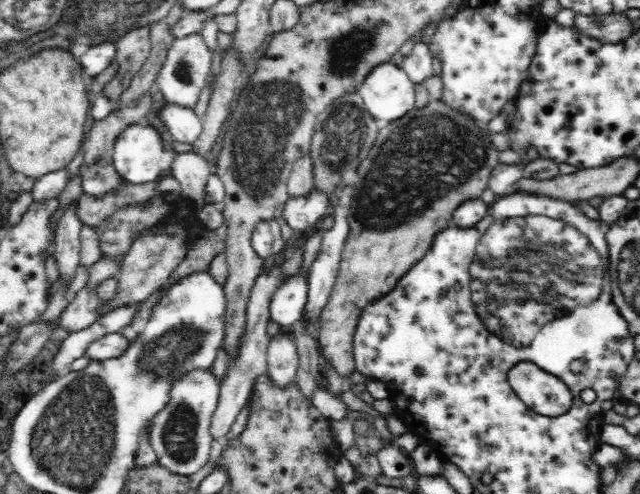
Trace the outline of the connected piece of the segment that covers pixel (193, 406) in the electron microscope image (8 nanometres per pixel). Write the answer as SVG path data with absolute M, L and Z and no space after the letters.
M211 367L208 370L192 370L170 386L170 401L153 417L148 440L156 451L157 464L186 477L199 471L209 461L209 449L214 441L210 437L210 426L218 406L220 381Z

